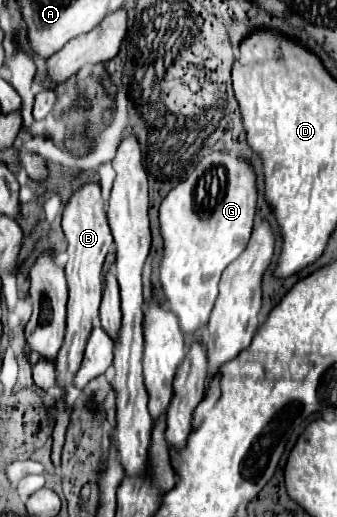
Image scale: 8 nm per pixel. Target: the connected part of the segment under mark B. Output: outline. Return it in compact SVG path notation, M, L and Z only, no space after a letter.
M87 182L71 194L63 210L63 232L67 238L67 256L69 256L65 264L65 276L69 286L67 334L65 334L63 348L59 350L59 356L57 356L57 386L63 392L69 392L69 388L73 388L73 376L79 370L87 338L93 330L93 324L99 318L99 302L101 302L101 290L103 290L101 268L113 244L113 236L111 236L103 208L105 208L105 200L101 194L101 186L97 182Z

